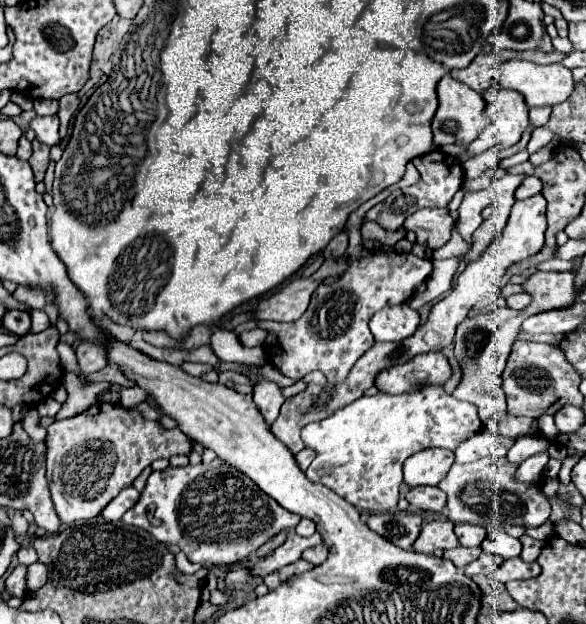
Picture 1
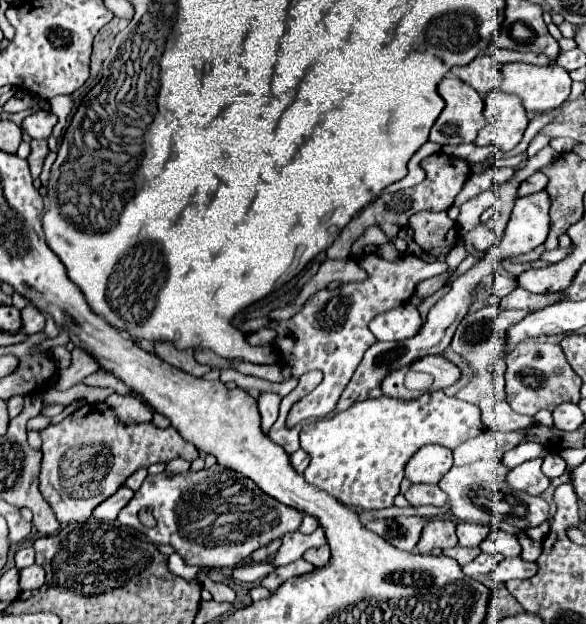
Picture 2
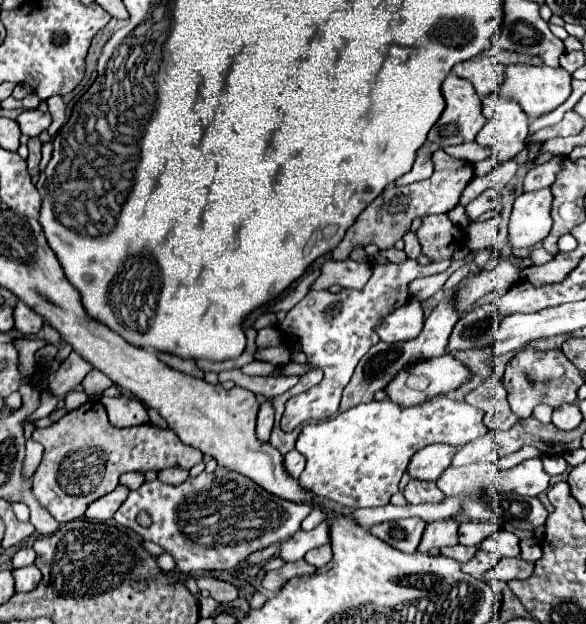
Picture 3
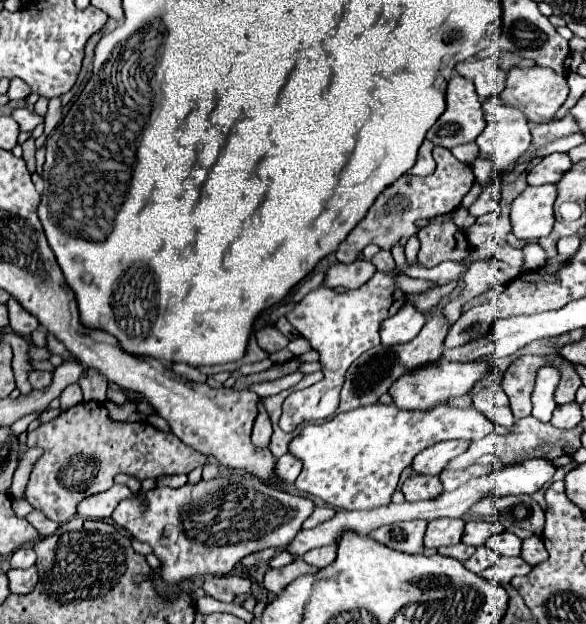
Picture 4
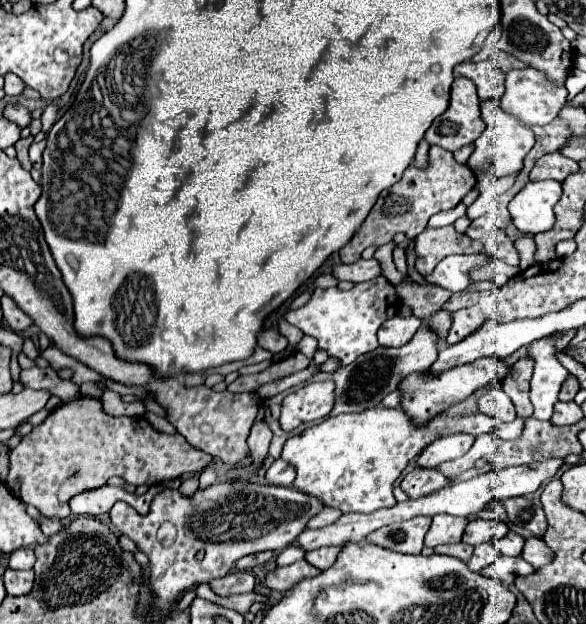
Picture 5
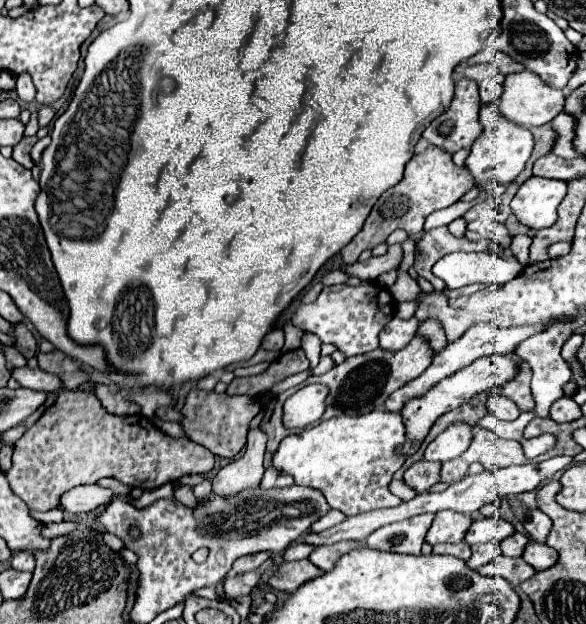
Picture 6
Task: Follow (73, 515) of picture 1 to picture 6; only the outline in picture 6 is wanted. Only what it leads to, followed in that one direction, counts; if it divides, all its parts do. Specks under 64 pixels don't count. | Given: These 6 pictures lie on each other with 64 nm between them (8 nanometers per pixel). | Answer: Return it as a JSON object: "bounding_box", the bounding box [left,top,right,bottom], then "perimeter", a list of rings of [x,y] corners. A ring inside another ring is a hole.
{"bounding_box":[6,390,214,510],"perimeter":[[[62,390],[38,422],[14,444],[12,468],[6,472],[10,488],[30,510],[52,510],[58,498],[78,484],[116,478],[126,486],[154,490],[186,474],[208,474],[214,454],[190,438],[172,438],[142,414],[114,416],[104,410],[90,390]]]}

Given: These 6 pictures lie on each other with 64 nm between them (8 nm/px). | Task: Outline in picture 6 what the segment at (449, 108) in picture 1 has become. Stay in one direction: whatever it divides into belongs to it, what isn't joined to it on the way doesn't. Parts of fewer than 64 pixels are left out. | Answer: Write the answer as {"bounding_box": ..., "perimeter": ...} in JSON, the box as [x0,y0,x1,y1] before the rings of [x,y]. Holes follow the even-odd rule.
{"bounding_box":[424,78,482,154],"perimeter":[[[468,78],[456,80],[456,94],[450,108],[440,114],[432,124],[424,130],[424,138],[454,154],[462,148],[470,148],[472,142],[482,132],[482,124],[478,120],[480,100],[478,100],[478,84]]]}

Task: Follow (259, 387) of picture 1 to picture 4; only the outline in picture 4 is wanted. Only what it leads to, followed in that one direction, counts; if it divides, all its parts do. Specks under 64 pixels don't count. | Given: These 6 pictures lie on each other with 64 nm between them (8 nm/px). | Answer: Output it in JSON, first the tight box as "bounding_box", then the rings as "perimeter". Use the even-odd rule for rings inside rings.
{"bounding_box":[252,412,272,448],"perimeter":[[[266,412],[258,414],[256,422],[254,422],[254,430],[252,430],[252,444],[256,448],[268,448],[270,444],[270,436],[272,436],[272,424]]]}

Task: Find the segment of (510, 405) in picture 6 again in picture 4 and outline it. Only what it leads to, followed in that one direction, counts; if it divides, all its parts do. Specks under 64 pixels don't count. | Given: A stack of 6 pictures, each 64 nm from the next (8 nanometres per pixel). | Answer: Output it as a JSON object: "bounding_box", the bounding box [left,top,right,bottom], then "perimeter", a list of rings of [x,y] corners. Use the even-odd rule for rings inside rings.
{"bounding_box":[472,382,516,426],"perimeter":[[[498,382],[490,384],[480,394],[474,394],[472,402],[478,412],[482,412],[486,418],[490,418],[498,426],[512,426],[516,422],[512,416],[512,410],[510,410],[508,396],[504,394],[504,390]]]}

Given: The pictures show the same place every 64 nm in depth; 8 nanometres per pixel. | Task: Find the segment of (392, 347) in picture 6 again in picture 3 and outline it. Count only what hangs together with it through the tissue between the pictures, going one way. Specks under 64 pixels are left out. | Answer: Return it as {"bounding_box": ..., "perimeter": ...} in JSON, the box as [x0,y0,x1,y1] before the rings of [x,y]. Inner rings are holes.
{"bounding_box":[376,300,424,342],"perimeter":[[[408,300],[404,306],[388,314],[376,328],[382,342],[404,342],[420,334],[424,312],[418,300]]]}

